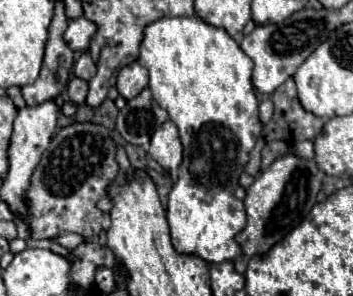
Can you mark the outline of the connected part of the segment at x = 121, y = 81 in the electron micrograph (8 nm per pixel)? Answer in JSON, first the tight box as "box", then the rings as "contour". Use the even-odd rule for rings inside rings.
{"box":[117,61,149,101],"contour":[[[137,61],[123,67],[119,77],[117,77],[117,89],[119,89],[119,95],[125,97],[127,101],[137,97],[137,93],[141,93],[149,83],[149,73],[145,67],[141,67]]]}

